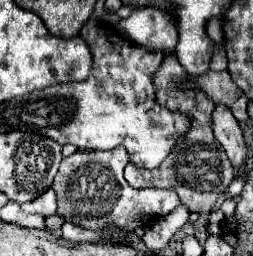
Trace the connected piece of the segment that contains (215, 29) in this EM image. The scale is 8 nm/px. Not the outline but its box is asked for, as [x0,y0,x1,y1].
[207,19,223,43]

